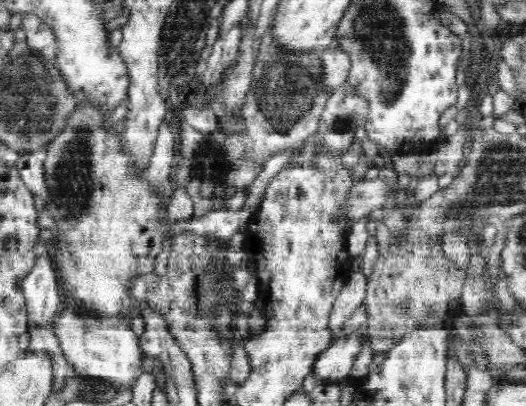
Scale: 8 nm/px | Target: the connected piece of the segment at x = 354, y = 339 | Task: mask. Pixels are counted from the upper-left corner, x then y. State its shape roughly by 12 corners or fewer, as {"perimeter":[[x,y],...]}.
{"perimeter":[[361,332],[334,339],[311,366],[319,382],[350,377]]}

